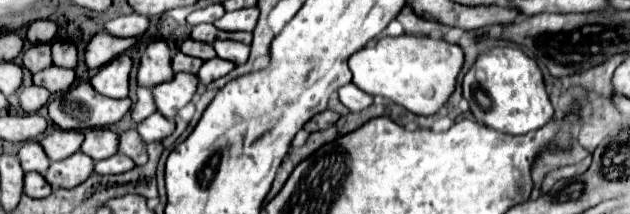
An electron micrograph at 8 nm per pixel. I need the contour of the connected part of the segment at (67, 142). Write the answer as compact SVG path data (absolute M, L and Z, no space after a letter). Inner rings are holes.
M56 128L54 132L40 138L40 146L44 148L50 160L64 160L76 150L80 150L82 140L84 140L82 132L62 132L60 128Z

